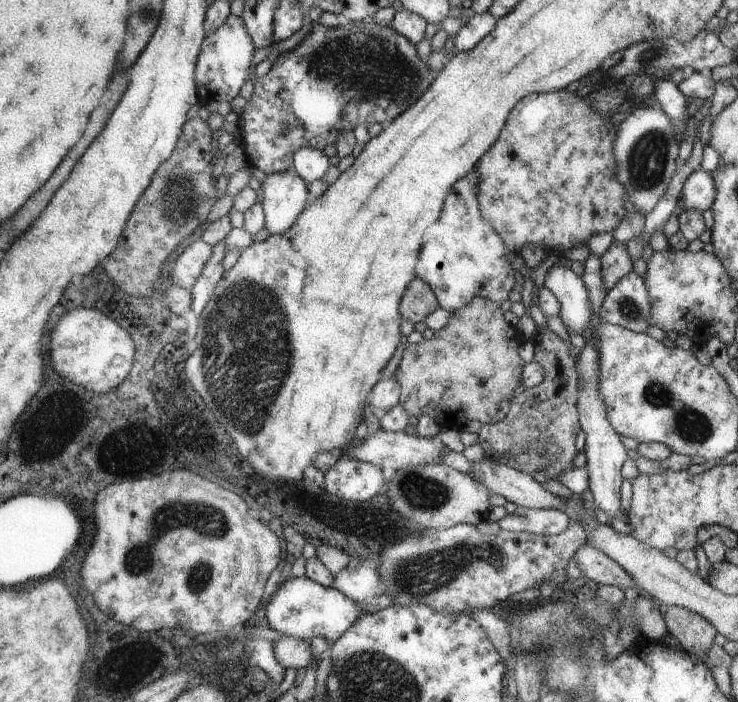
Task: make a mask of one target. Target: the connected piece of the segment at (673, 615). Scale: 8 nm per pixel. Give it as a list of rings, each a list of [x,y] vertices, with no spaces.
[[[663,608],[666,626],[688,654],[704,656],[714,643],[717,630],[703,616],[687,608]]]

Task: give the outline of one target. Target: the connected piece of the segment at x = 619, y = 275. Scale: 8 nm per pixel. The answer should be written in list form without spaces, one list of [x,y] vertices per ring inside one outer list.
[[[614,240],[600,258],[602,259],[603,276],[608,289],[618,285],[633,270],[631,252],[628,251],[627,242]]]

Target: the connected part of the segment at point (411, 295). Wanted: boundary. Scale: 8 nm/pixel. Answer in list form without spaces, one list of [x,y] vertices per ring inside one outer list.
[[[416,276],[403,294],[399,309],[404,320],[416,324],[416,322],[424,322],[428,314],[432,314],[438,307],[438,296],[431,289],[431,285]]]

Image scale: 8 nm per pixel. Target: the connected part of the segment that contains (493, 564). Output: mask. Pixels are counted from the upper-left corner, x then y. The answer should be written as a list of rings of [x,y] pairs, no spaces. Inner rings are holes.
[[[578,514],[570,517],[570,528],[557,535],[530,534],[530,532],[516,532],[498,530],[498,534],[485,535],[474,525],[459,524],[446,530],[427,530],[428,534],[406,536],[400,542],[386,546],[380,554],[382,563],[378,574],[380,580],[386,584],[388,594],[392,596],[392,604],[398,606],[429,606],[432,610],[442,614],[460,614],[472,618],[473,609],[491,610],[499,603],[504,603],[512,594],[522,592],[528,588],[539,589],[546,580],[554,580],[556,584],[566,580],[566,566],[570,556],[575,556],[576,550],[587,542],[587,531],[584,530]]]

